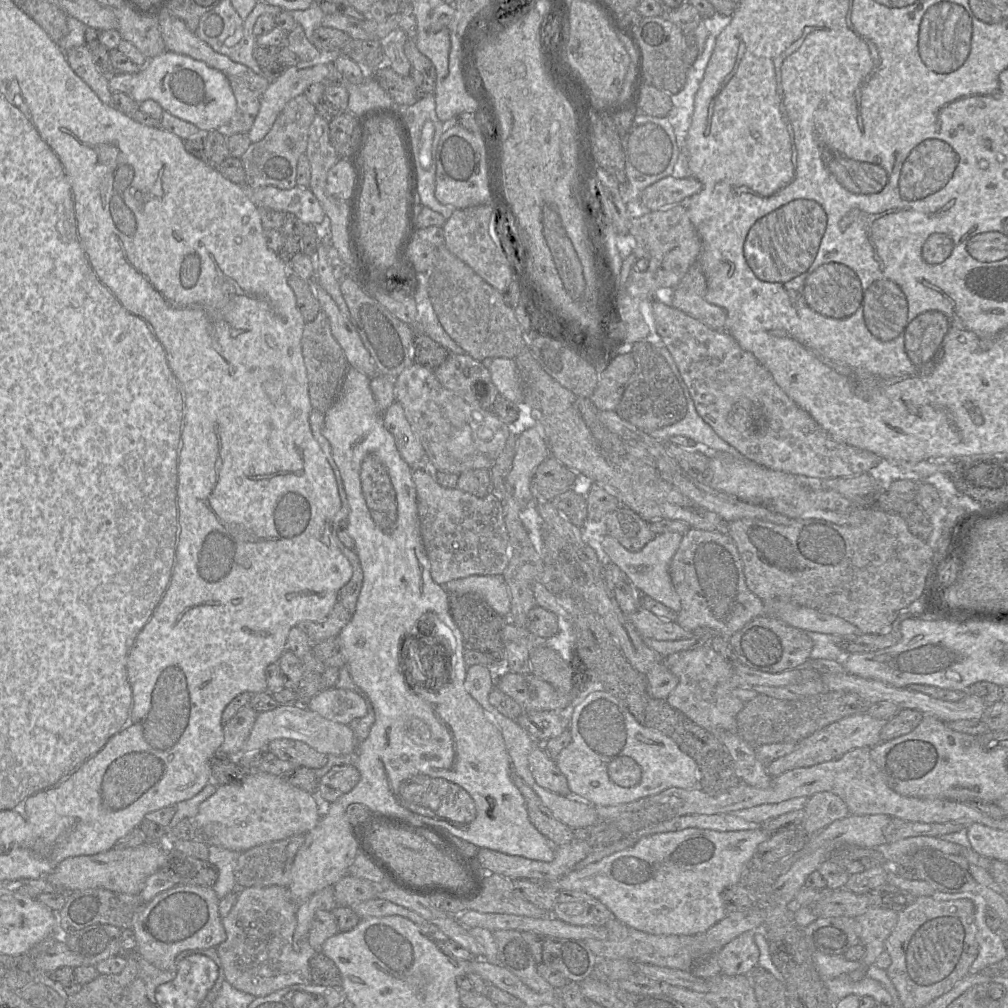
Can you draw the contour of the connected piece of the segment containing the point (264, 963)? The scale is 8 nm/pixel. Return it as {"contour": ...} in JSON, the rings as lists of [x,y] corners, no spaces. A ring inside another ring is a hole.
{"contour":[[[287,887],[238,888],[234,906],[222,918],[226,939],[217,946],[225,980],[234,988],[261,997],[294,984],[312,983],[309,961],[316,951],[307,940],[299,951],[293,947],[297,905]]]}

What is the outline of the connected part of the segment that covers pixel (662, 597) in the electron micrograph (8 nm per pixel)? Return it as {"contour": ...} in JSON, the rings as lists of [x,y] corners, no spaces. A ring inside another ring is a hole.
{"contour":[[[665,532],[656,534],[655,538],[648,542],[640,551],[627,550],[618,540],[606,535],[602,541],[602,547],[610,561],[624,574],[633,587],[641,594],[662,603],[669,609],[679,612],[681,608],[680,597],[677,594],[669,572],[670,563],[682,541],[683,534],[677,532]]]}

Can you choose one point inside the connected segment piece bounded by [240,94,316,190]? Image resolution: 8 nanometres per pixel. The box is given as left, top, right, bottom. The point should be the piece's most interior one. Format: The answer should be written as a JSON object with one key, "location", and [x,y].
{"location":[272,161]}

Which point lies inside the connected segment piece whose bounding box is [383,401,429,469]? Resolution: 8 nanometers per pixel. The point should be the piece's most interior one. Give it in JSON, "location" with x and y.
{"location":[407,442]}

